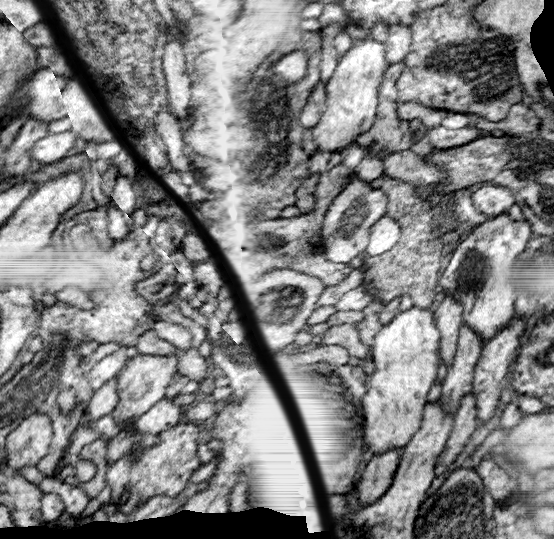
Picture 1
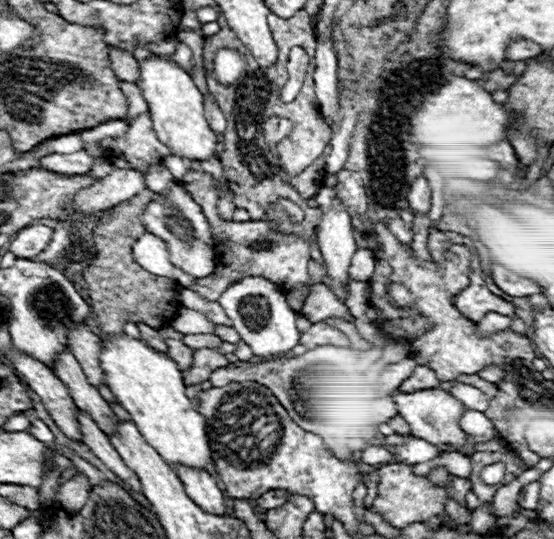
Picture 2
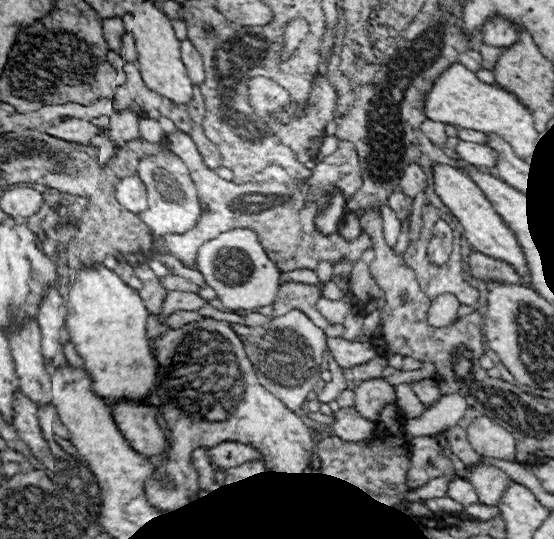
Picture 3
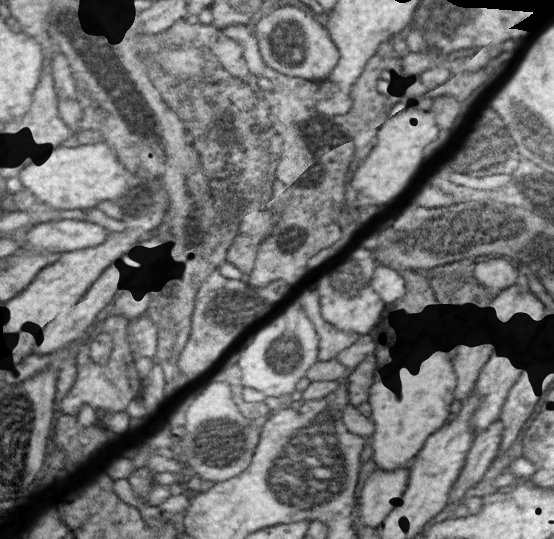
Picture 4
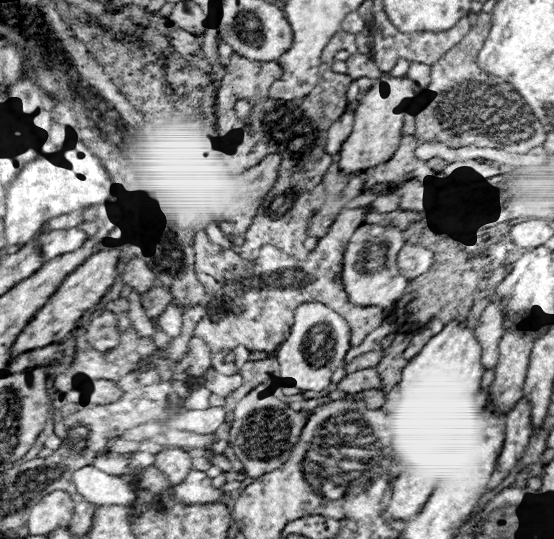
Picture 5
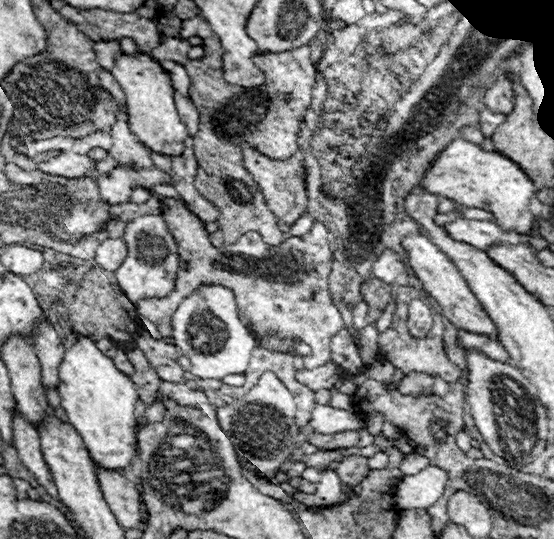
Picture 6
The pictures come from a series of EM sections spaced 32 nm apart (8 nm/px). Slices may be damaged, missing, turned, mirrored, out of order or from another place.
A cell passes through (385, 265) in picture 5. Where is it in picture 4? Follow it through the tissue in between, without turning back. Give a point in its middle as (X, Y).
(348, 303)

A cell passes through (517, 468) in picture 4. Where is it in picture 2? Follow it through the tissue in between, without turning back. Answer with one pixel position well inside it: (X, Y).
(19, 423)

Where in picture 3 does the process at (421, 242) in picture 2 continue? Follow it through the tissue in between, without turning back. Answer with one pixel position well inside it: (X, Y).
(403, 241)

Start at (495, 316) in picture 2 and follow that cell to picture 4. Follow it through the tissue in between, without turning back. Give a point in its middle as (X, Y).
(118, 424)

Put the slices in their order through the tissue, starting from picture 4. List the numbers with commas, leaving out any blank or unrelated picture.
4, 6, 5, 3, 1, 2

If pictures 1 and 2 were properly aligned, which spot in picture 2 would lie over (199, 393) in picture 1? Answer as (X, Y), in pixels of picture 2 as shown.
(376, 437)

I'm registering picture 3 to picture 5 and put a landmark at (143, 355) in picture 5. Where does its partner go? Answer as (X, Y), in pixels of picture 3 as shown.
(409, 270)

